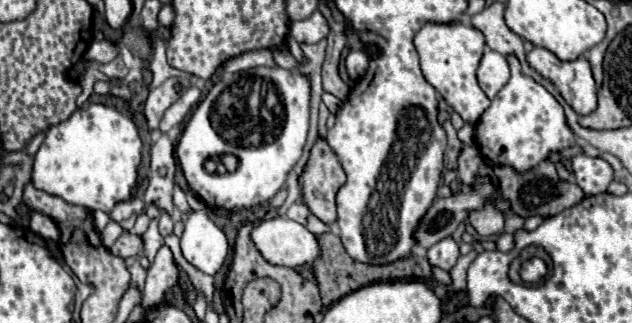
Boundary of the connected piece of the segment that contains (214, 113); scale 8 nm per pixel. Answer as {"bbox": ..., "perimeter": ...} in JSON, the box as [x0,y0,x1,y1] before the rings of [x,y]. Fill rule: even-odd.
{"bbox":[176,66,310,210],"perimeter":[[[260,66],[256,68],[256,74],[236,72],[224,76],[224,80],[218,82],[198,104],[176,146],[190,190],[196,192],[210,208],[246,210],[266,204],[284,186],[288,172],[302,156],[308,122],[310,80],[306,74],[280,66]],[[224,152],[238,158],[236,172],[208,174],[204,170],[204,162]]]}

